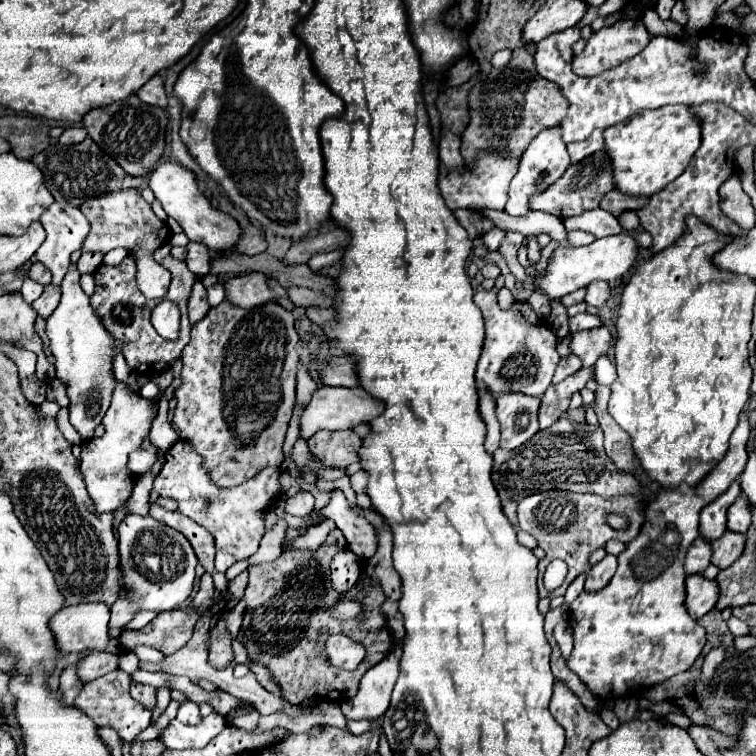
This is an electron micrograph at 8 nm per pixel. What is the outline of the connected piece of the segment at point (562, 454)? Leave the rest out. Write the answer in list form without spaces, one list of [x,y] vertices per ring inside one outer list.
[[[559,418],[551,428],[539,430],[527,444],[515,450],[497,450],[493,454],[493,484],[503,502],[519,502],[525,496],[545,490],[591,492],[603,498],[621,494],[639,494],[639,482],[633,474],[617,470],[603,448],[603,432],[589,424],[575,424]]]

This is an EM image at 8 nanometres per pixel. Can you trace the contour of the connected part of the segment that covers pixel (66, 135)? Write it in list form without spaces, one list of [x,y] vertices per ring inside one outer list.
[[[73,126],[73,128],[67,128],[67,130],[61,134],[59,144],[61,144],[61,146],[71,146],[71,144],[79,144],[79,142],[83,142],[85,138],[87,138],[87,132],[85,132],[83,128]]]

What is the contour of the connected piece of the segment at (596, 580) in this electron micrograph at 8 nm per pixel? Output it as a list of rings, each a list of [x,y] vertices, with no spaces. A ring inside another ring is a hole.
[[[607,554],[601,562],[597,562],[589,572],[587,572],[587,580],[585,580],[585,590],[587,592],[595,592],[597,588],[603,588],[603,584],[607,584],[607,580],[611,580],[611,574],[615,574],[617,568],[617,558]]]

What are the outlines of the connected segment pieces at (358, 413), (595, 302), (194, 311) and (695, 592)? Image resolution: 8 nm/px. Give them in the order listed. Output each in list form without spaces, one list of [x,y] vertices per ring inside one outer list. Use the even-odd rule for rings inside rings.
[[[323,386],[313,392],[311,400],[303,408],[303,414],[299,418],[301,436],[305,440],[309,440],[319,430],[347,430],[359,422],[367,424],[367,420],[371,420],[371,416],[379,416],[379,412],[383,412],[383,404],[371,400],[371,396],[367,396],[367,392],[361,392],[361,387],[327,388],[327,386]]]
[[[591,282],[587,284],[587,294],[585,294],[585,302],[591,306],[591,308],[601,308],[605,306],[607,298],[609,298],[609,284],[607,282]]]
[[[197,280],[195,282],[195,288],[191,292],[191,298],[189,298],[189,320],[191,320],[191,326],[195,326],[199,320],[203,320],[203,316],[207,316],[209,312],[209,302],[207,302],[207,290],[205,286]]]
[[[701,574],[685,578],[685,608],[695,620],[715,608],[717,596],[719,588],[715,588],[713,580],[705,580]]]

